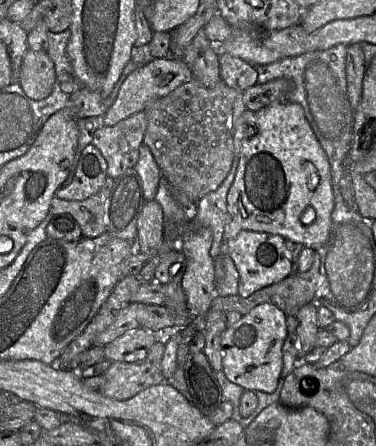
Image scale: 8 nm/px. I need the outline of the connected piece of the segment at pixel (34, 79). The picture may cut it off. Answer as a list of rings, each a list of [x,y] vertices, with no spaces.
[[[28,49],[23,57],[18,81],[25,94],[33,100],[50,95],[55,82],[55,67],[46,51]]]

